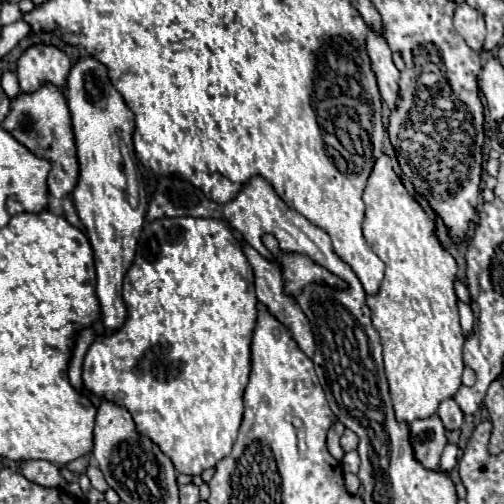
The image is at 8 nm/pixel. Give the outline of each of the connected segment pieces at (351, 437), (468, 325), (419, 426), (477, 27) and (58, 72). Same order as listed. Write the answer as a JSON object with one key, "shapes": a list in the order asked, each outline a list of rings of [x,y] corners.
{"shapes":[[[[346,430],[346,432],[342,434],[342,440],[340,440],[340,446],[342,446],[342,450],[344,450],[344,452],[350,452],[350,450],[356,450],[356,448],[358,448],[358,438],[356,438],[356,434],[354,434],[352,430]]],[[[458,302],[458,310],[460,310],[460,324],[462,324],[462,332],[464,332],[464,336],[466,336],[466,338],[470,338],[470,336],[472,336],[472,332],[474,332],[474,314],[472,314],[470,306],[468,306],[468,304],[462,304],[462,302]]],[[[438,414],[416,420],[410,424],[412,430],[412,448],[416,450],[416,458],[422,466],[436,470],[440,462],[440,454],[446,446],[446,428]]],[[[460,2],[454,12],[454,28],[472,50],[480,52],[480,46],[486,34],[486,26],[484,26],[482,16],[474,8],[470,8],[466,2]]],[[[32,46],[18,60],[18,82],[22,94],[32,94],[44,84],[52,84],[64,92],[70,72],[68,56],[56,46]]]]}

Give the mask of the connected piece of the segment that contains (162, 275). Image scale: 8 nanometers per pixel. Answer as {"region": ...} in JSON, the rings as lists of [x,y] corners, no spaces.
{"region":[[[184,216],[184,218],[154,220],[148,226],[144,226],[144,230],[142,230],[142,236],[140,236],[138,248],[136,248],[136,260],[124,276],[122,296],[128,306],[128,320],[120,328],[120,334],[100,336],[92,342],[92,346],[88,348],[88,352],[84,356],[84,370],[82,370],[84,386],[90,392],[98,394],[100,398],[112,400],[116,404],[124,404],[130,410],[140,434],[152,438],[160,446],[160,450],[174,462],[174,468],[178,472],[198,476],[204,468],[216,466],[222,458],[226,458],[232,452],[232,446],[234,446],[234,440],[236,440],[236,434],[238,434],[238,428],[242,422],[242,412],[244,412],[242,396],[248,386],[248,376],[250,376],[250,368],[252,368],[250,346],[252,346],[252,334],[254,334],[256,320],[258,320],[258,308],[256,308],[258,300],[254,294],[254,272],[244,254],[242,236],[238,236],[236,230],[228,222],[214,220],[214,218],[186,218]]]}

